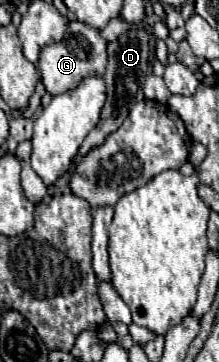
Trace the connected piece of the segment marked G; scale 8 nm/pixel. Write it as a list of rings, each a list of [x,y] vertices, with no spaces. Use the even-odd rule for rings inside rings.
[[[81,21],[69,23],[67,35],[63,37],[63,41],[43,47],[41,57],[39,57],[43,85],[45,85],[47,93],[51,93],[51,95],[61,95],[65,91],[71,91],[87,77],[95,77],[95,75],[103,77],[105,65],[107,65],[107,41],[99,35],[97,29],[93,29]]]

